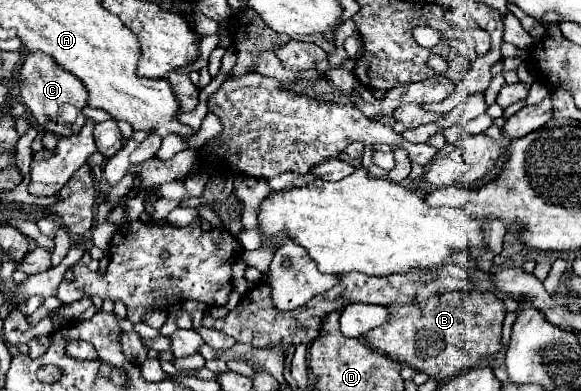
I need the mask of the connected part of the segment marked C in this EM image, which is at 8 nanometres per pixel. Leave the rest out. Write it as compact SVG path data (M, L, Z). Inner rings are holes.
M28 52L22 60L20 70L16 72L16 80L20 82L20 96L24 106L28 106L34 120L46 132L54 132L56 136L70 136L80 132L86 122L82 108L86 106L88 90L76 76L60 70L60 66L54 64L50 56L44 56L42 52Z

